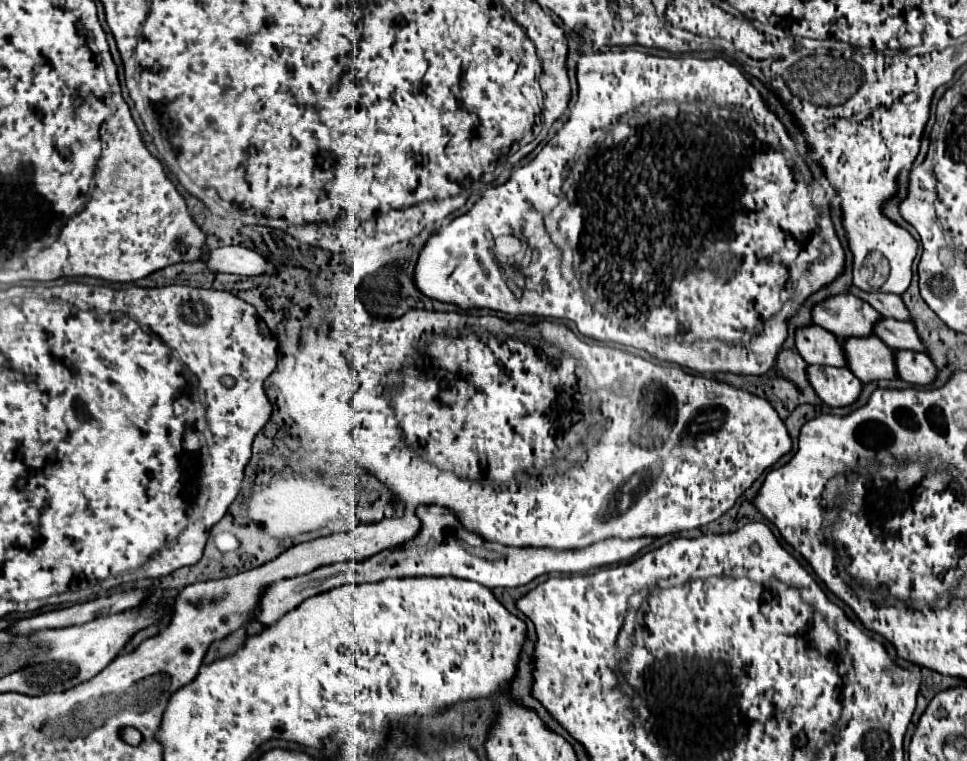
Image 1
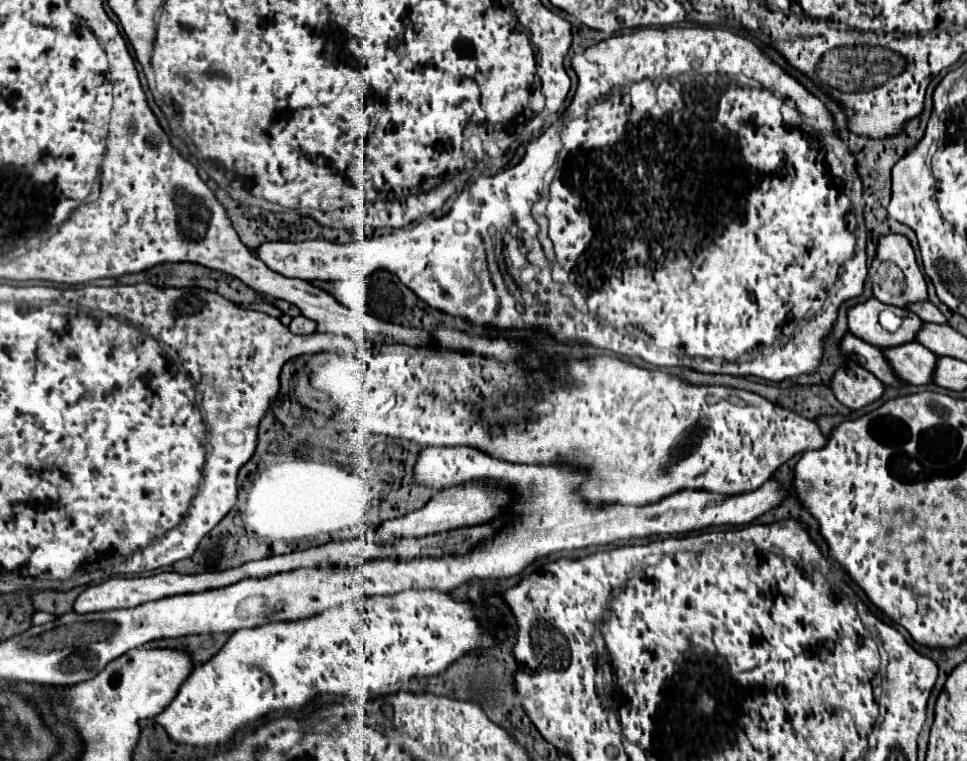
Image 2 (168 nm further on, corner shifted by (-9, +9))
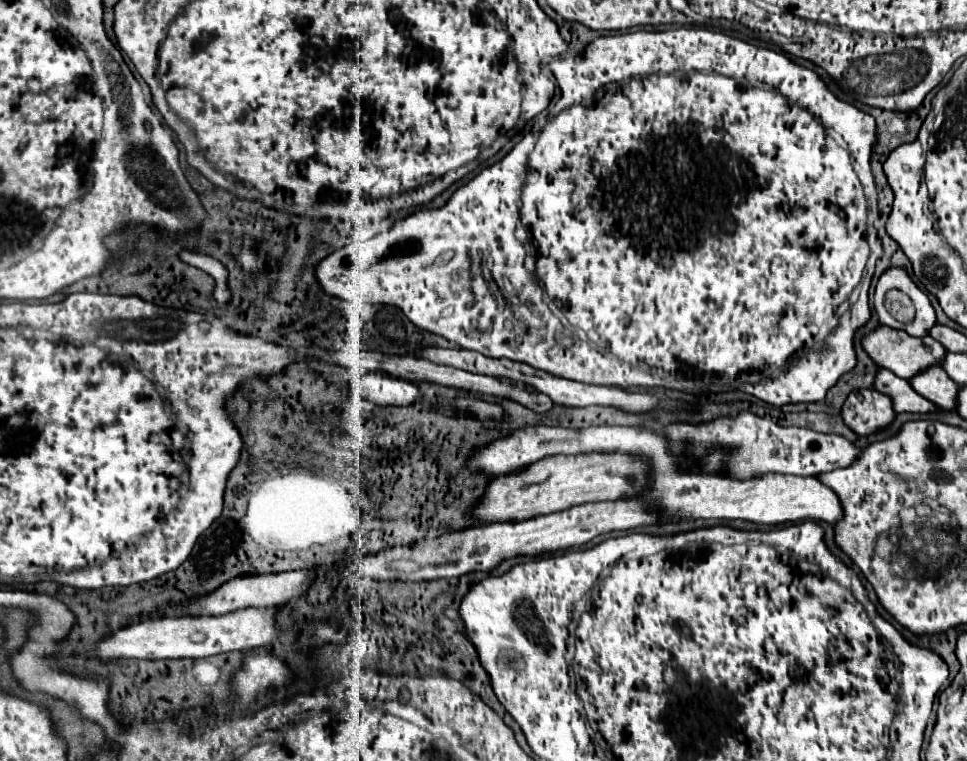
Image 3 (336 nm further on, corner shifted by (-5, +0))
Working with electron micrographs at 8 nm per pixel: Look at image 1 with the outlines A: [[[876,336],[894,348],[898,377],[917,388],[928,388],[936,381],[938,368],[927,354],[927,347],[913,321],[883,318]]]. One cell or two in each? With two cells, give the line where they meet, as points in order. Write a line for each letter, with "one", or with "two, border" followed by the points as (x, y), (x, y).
A: two, border (895, 351), (907, 349), (926, 353)

